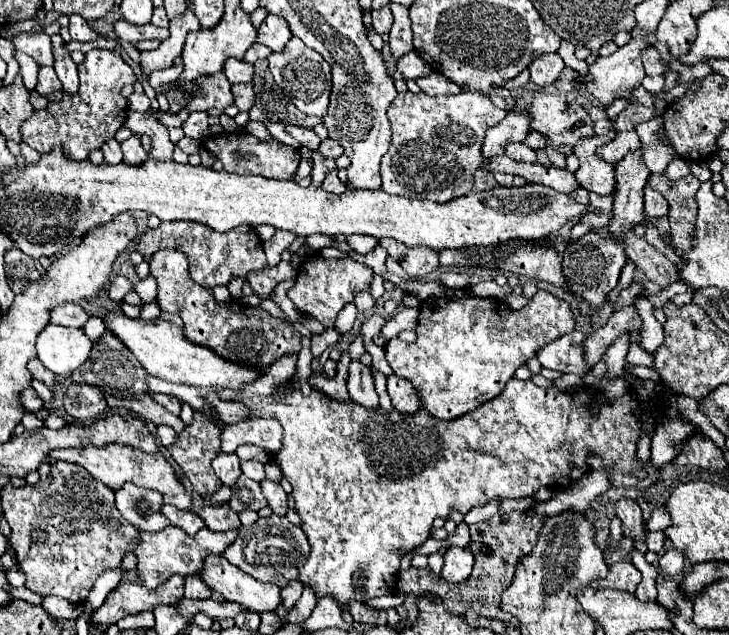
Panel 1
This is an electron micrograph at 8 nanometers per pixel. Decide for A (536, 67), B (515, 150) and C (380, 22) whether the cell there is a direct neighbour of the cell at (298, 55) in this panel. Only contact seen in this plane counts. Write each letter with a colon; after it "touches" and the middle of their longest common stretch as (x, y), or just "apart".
A: apart
B: apart
C: apart

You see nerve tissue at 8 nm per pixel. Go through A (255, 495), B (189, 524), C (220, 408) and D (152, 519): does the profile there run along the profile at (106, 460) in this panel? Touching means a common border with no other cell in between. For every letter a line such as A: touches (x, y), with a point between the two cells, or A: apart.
A: apart
B: touches (177, 506)
C: apart
D: touches (144, 488)

